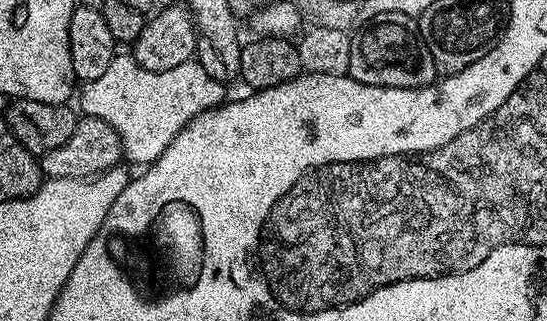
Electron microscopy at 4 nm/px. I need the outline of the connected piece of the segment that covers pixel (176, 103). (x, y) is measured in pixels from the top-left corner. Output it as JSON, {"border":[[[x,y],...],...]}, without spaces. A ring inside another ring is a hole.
{"border":[[[116,54],[99,79],[82,84],[78,108],[86,117],[99,118],[115,131],[149,133],[157,137],[157,149],[165,150],[185,126],[200,114],[221,105],[226,86],[213,80],[198,60],[186,61],[168,71],[153,72],[140,67],[130,54]]]}

